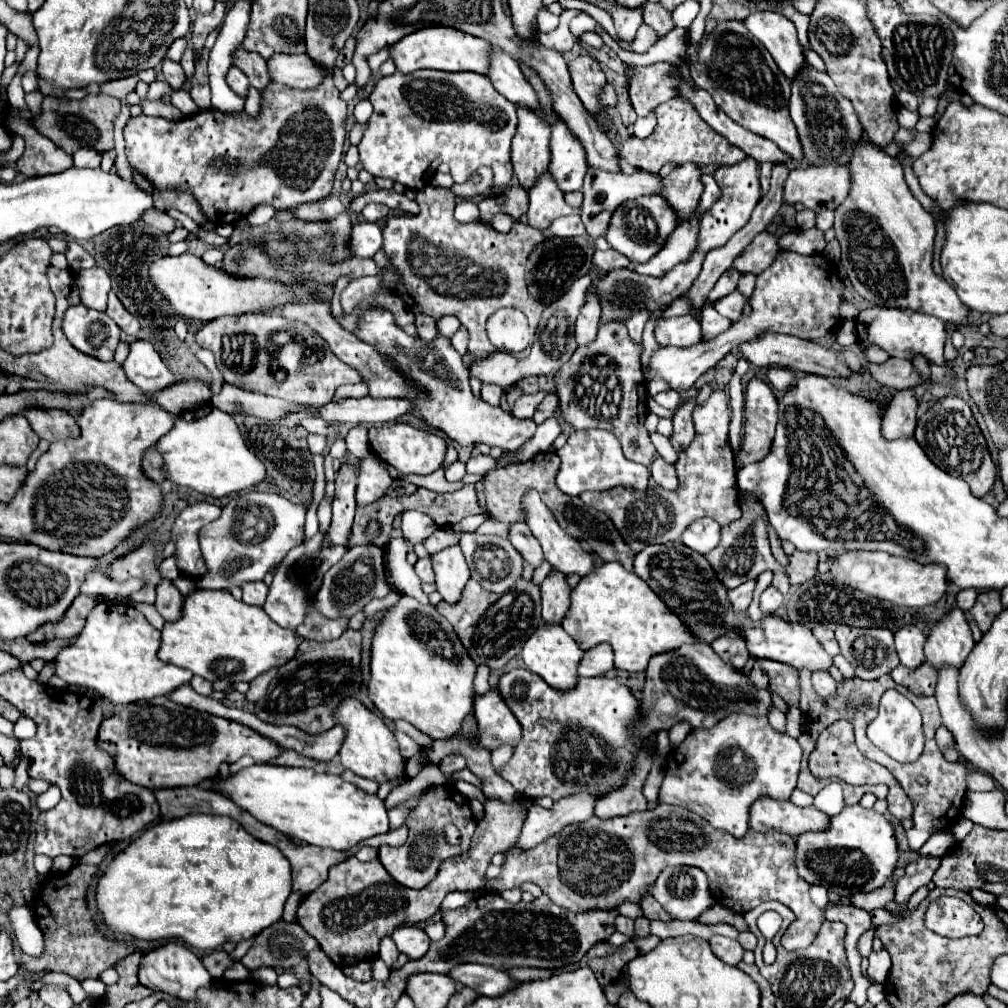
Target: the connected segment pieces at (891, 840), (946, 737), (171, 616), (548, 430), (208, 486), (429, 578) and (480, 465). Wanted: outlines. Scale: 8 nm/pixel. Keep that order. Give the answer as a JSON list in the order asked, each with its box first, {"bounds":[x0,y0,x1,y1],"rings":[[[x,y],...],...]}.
[{"bounds":[795,806,899,896],"rings":[[[845,806],[841,814],[831,818],[831,828],[827,832],[807,832],[795,840],[799,876],[839,896],[853,896],[855,892],[871,892],[885,886],[893,880],[899,860],[899,844],[891,822],[883,814],[861,806]]]},{"bounds":[935,726,955,750],"rings":[[[939,726],[939,728],[937,728],[935,740],[937,740],[937,744],[939,744],[941,750],[945,750],[945,748],[949,748],[949,746],[955,746],[953,736],[951,736],[951,732],[949,732],[945,726]]]},{"bounds":[155,580,183,622],"rings":[[[161,580],[157,584],[157,602],[155,602],[155,608],[165,618],[165,622],[179,620],[181,610],[183,610],[183,596],[171,584],[171,580]]]},{"bounds":[519,416,561,462],"rings":[[[555,416],[547,418],[543,424],[537,426],[537,432],[531,440],[527,440],[521,450],[519,450],[519,462],[525,462],[525,460],[531,460],[535,454],[539,452],[545,452],[553,442],[555,438],[561,434],[561,424]]]},{"bounds":[157,406,265,498],"rings":[[[213,406],[183,412],[173,430],[157,442],[157,448],[165,460],[163,472],[171,482],[213,498],[245,492],[265,480],[265,466],[247,448],[233,416]]]},{"bounds":[415,556,435,582],"rings":[[[431,556],[419,558],[417,564],[415,564],[415,570],[417,570],[417,576],[423,582],[435,582],[435,574],[433,574],[433,568],[431,568]]]},{"bounds":[466,456,499,474],"rings":[[[473,456],[469,462],[466,463],[466,471],[469,474],[481,474],[481,472],[489,472],[499,460],[491,458],[491,456]]]}]

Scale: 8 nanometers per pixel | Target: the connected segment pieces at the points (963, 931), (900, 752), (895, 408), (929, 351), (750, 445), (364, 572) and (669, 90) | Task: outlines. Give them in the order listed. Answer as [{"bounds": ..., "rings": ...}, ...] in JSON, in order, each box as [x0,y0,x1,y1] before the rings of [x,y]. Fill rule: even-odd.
[{"bounds":[925,896,983,938],"rings":[[[941,896],[931,902],[925,912],[925,926],[947,938],[975,936],[983,930],[981,916],[961,898]]]},{"bounds":[869,690,919,762],"rings":[[[887,690],[879,716],[869,724],[869,740],[897,762],[913,762],[913,736],[919,732],[919,710],[909,698]]]},{"bounds":[883,390,917,440],"rings":[[[913,390],[893,392],[893,400],[887,406],[883,416],[883,436],[887,440],[913,436],[913,430],[917,424],[915,412],[917,412],[917,398]]]},{"bounds":[857,308,945,366],"rings":[[[885,308],[885,310],[863,310],[857,316],[857,338],[863,346],[879,346],[895,358],[913,360],[915,356],[923,356],[929,364],[943,366],[943,346],[945,346],[945,322],[927,316],[923,312],[913,312],[905,308]]]},{"bounds":[743,378,777,464],"rings":[[[753,378],[745,388],[745,424],[743,444],[745,464],[759,462],[771,450],[771,442],[777,426],[777,398],[769,384]]]},{"bounds":[317,544,391,618],"rings":[[[375,544],[353,546],[345,552],[345,556],[337,564],[333,564],[325,572],[323,586],[317,596],[317,608],[327,618],[353,616],[355,612],[363,610],[373,598],[385,598],[389,592],[391,592],[391,586],[389,586],[387,574],[385,574],[383,548],[379,548]]]},{"bounds":[629,62,679,116],"rings":[[[657,62],[651,66],[635,66],[635,70],[637,70],[637,76],[631,78],[629,94],[631,94],[631,102],[633,102],[637,116],[647,116],[649,112],[657,108],[657,104],[663,104],[677,96],[679,86],[677,86],[677,66],[675,64]]]}]

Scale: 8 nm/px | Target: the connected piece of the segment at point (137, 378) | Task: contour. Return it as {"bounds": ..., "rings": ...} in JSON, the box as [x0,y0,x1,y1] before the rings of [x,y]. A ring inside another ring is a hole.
{"bounds":[123,340,175,394],"rings":[[[137,340],[131,344],[131,352],[123,362],[127,378],[139,386],[143,392],[157,394],[159,388],[169,388],[175,384],[175,376],[163,364],[151,342]]]}

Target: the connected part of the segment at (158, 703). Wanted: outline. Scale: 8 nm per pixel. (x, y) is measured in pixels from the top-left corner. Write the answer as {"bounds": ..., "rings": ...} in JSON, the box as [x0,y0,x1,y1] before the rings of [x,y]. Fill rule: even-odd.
{"bounds":[99,696,283,790],"rings":[[[167,696],[153,698],[147,702],[135,702],[121,708],[115,716],[105,718],[99,728],[99,748],[109,752],[115,758],[119,774],[133,784],[157,790],[157,788],[181,788],[181,786],[197,786],[205,780],[211,780],[219,774],[219,766],[223,762],[233,764],[243,756],[251,756],[257,764],[265,764],[279,756],[283,752],[281,746],[277,746],[267,736],[247,728],[245,724],[219,718],[207,712],[199,712],[181,704],[171,702]]]}

